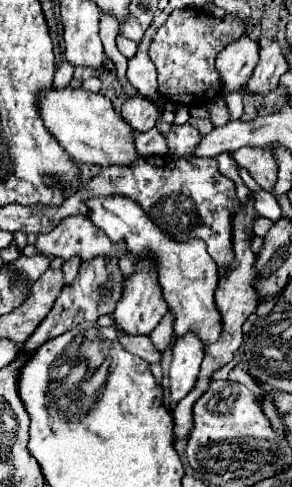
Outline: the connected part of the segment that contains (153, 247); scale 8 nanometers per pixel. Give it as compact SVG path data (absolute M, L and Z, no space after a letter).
M92 197L88 199L88 217L92 223L100 227L114 243L126 243L126 255L132 261L150 259L158 273L158 285L162 289L162 297L168 305L168 311L174 319L174 333L186 335L194 331L204 343L212 343L220 335L220 313L214 307L214 291L220 279L218 267L214 259L208 255L204 241L174 241L170 235L164 235L150 219L144 215L142 207L134 199L124 197Z

